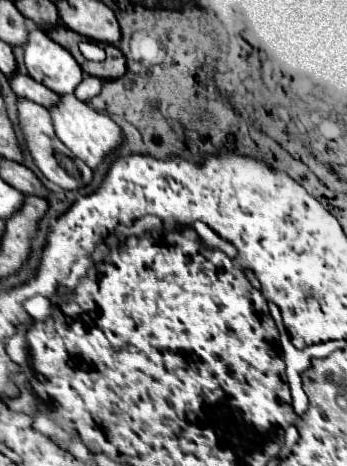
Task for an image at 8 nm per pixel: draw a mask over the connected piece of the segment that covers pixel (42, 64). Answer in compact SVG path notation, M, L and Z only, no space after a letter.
M31 27L25 49L25 65L29 75L57 93L73 93L83 81L83 69L73 55L57 45L43 29Z

